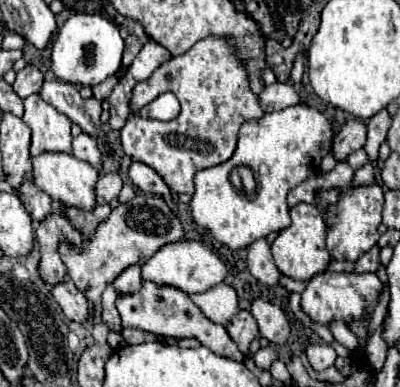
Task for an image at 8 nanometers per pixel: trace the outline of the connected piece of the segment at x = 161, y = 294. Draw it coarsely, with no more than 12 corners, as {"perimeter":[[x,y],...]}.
{"perimeter":[[174,286],[118,294],[122,328],[196,338],[242,362],[226,328]]}

